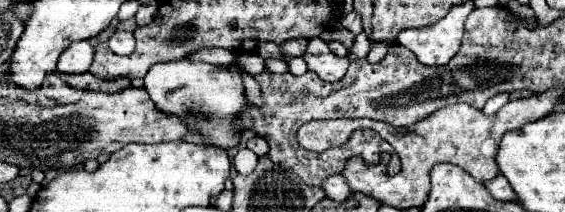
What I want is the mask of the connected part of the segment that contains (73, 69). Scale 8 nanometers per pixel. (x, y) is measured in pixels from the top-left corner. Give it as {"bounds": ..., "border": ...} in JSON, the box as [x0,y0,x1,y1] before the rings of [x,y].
{"bounds":[57,40,93,74],"border":[[[83,40],[79,44],[71,44],[71,48],[67,48],[67,52],[63,52],[63,56],[59,56],[57,70],[71,72],[71,74],[87,72],[91,66],[91,60],[93,60],[93,46]]]}

